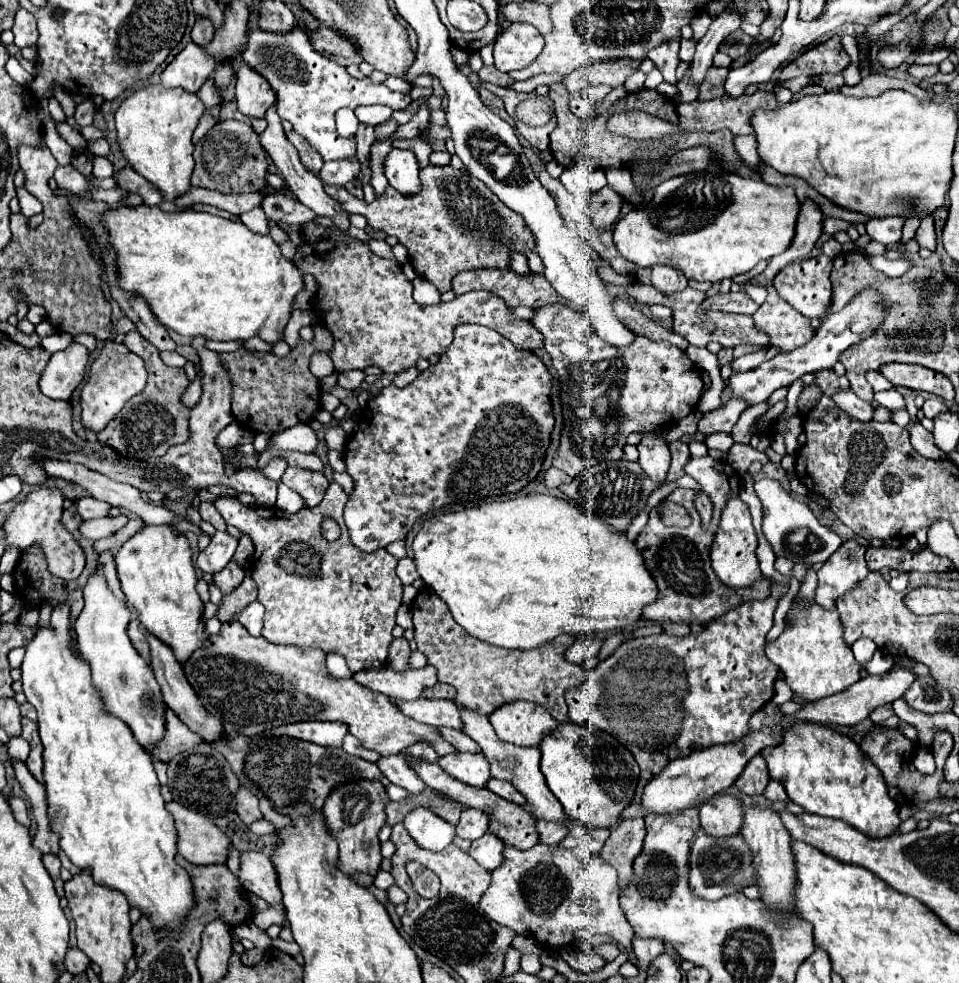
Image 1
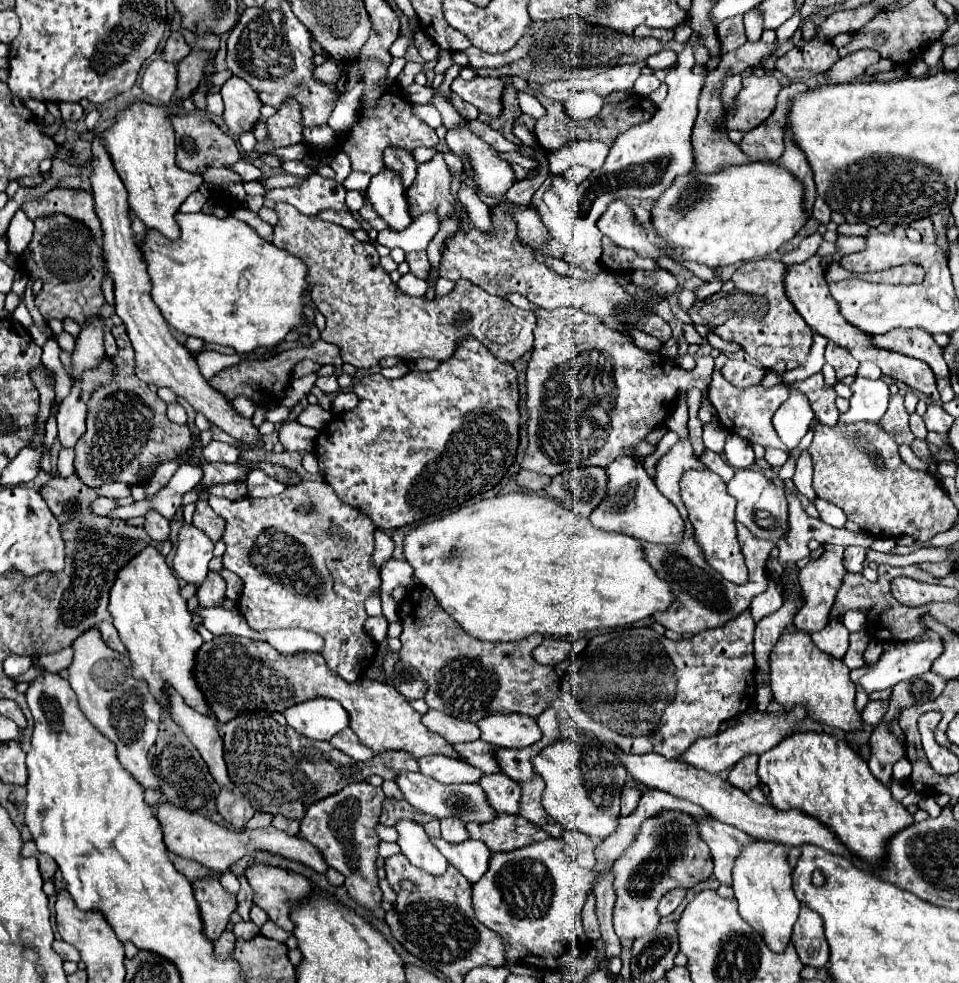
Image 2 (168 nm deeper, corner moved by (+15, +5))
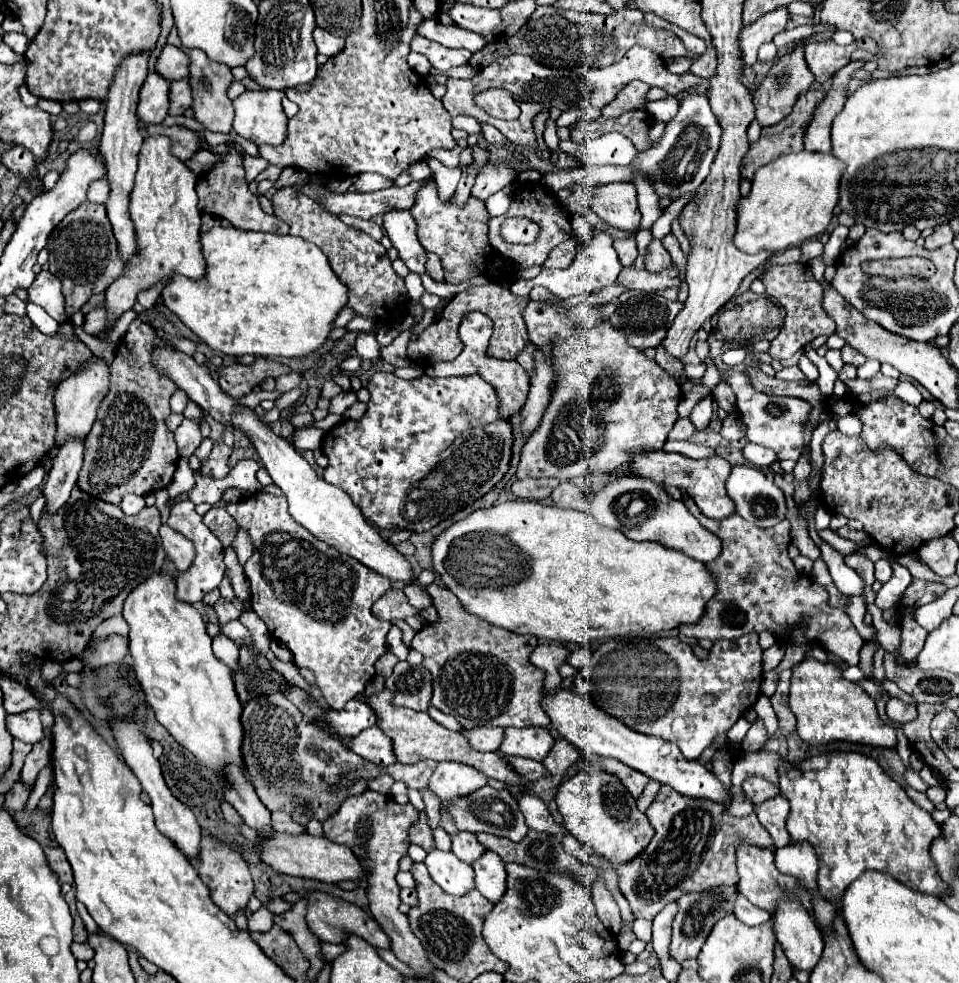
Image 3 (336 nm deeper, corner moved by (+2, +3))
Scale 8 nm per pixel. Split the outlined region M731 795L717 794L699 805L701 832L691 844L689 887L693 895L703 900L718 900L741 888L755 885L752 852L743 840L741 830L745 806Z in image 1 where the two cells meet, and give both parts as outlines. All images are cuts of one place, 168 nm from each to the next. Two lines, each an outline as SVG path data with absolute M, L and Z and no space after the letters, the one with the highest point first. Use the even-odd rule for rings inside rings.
M717 794L699 805L701 833L713 839L741 835L745 806L731 795Z
M701 832L697 833L691 844L689 867L689 887L695 897L703 900L718 900L731 893L741 892L743 887L755 885L752 852L742 834L713 839Z

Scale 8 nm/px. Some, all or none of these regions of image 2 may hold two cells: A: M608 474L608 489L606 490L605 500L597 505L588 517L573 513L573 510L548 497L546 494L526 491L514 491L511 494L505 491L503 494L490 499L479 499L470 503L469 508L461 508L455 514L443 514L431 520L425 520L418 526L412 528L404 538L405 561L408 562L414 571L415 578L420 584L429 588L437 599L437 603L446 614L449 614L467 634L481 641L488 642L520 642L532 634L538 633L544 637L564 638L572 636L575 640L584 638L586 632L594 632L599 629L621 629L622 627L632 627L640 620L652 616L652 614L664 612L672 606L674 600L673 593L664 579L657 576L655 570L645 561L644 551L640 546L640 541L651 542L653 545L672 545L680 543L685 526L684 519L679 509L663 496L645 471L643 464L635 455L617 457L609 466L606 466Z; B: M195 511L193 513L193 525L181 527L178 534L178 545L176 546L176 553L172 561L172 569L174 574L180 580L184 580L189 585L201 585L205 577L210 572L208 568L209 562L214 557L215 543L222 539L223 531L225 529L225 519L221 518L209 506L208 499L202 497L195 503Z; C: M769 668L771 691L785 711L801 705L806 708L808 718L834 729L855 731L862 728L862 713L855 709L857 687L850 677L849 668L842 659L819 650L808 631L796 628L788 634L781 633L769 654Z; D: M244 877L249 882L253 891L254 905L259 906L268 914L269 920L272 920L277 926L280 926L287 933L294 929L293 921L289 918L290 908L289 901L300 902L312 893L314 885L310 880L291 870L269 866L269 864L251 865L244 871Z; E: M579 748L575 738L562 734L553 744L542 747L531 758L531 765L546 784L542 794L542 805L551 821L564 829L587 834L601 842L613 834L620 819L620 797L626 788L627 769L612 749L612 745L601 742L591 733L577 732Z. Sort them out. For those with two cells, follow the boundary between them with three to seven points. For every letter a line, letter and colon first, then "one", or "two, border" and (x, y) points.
A: two, border (588, 517), (597, 527), (626, 533), (639, 541)
B: two, border (193, 525), (198, 527), (214, 543)
C: one
D: one
E: one

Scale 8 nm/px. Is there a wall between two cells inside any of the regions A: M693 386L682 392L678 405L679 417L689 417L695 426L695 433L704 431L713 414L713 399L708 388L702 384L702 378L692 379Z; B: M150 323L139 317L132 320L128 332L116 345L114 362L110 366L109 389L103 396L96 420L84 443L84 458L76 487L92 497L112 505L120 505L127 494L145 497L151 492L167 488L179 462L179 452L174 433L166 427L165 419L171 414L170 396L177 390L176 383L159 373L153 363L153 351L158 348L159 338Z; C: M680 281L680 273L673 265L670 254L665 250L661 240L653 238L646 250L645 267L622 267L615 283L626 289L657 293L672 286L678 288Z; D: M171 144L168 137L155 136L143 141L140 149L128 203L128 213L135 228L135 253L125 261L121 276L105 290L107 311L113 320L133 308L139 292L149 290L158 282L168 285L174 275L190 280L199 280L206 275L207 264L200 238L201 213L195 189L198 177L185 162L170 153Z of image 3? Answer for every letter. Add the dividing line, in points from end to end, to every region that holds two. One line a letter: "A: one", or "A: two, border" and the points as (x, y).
A: two, border (709, 392), (693, 406), (689, 417)
B: one
C: two, border (672, 265), (655, 272), (649, 271), (644, 267)
D: one

